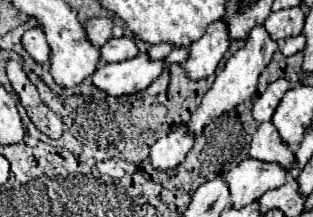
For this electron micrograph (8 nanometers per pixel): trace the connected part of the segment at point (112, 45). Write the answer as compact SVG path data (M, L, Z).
M120 37L120 39L108 39L100 47L100 61L102 63L120 63L126 59L132 59L138 55L136 43L130 37Z

